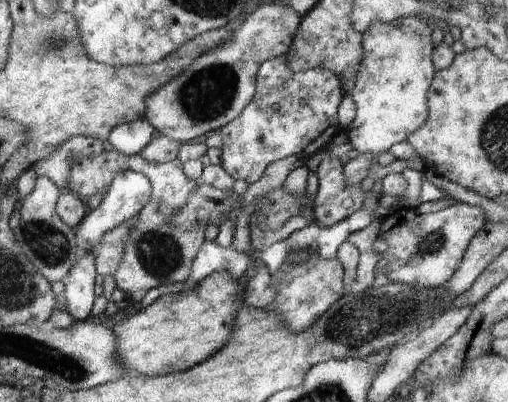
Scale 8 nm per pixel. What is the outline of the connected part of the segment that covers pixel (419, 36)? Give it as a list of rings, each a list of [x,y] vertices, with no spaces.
[[[406,16],[396,23],[377,20],[362,33],[363,56],[357,73],[355,86],[350,94],[357,105],[352,123],[345,129],[349,142],[359,154],[371,153],[380,158],[388,154],[394,145],[403,142],[427,121],[428,88],[434,79],[436,70],[432,64],[432,28],[424,19]]]

